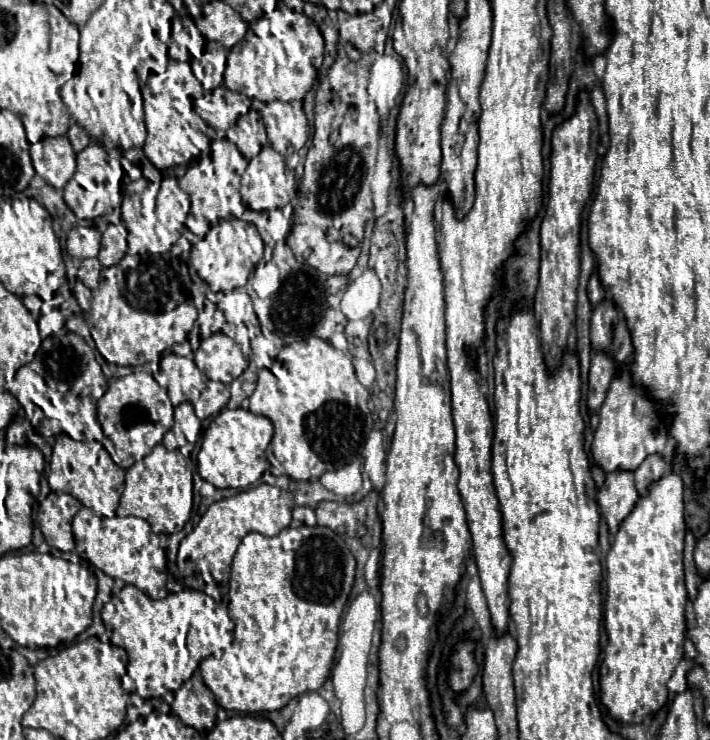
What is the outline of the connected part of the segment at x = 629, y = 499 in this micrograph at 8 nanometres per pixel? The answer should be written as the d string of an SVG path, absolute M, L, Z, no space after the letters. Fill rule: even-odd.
M618 470L608 472L604 486L598 490L598 506L604 514L610 534L614 534L614 528L626 518L626 512L634 508L634 500L638 500L638 490L634 486L634 472L630 470Z

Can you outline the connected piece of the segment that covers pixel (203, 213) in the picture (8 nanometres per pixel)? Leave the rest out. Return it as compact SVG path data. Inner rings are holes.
M226 138L214 140L210 149L202 152L190 164L186 174L179 179L180 188L190 197L190 213L194 214L196 218L206 218L210 229L221 220L241 218L246 206L242 202L239 190L246 166L248 166L248 160L238 152L238 148L230 140L226 140Z

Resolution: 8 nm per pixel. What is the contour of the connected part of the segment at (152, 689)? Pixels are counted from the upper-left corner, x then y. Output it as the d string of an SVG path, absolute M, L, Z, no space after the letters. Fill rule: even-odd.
M124 586L120 590L120 594L114 594L110 598L110 602L104 606L101 618L110 632L111 642L128 652L126 674L121 679L123 689L138 694L144 700L164 698L168 692L176 692L194 674L194 670L198 668L202 658L208 658L214 652L228 648L233 642L234 622L230 620L226 608L220 608L204 592L190 590L190 588L178 593L169 593L164 599L152 600L150 596L140 592L136 586Z

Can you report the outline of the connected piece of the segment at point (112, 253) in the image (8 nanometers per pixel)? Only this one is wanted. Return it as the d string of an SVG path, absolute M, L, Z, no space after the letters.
M110 224L108 230L102 234L102 248L98 254L98 260L102 262L102 266L114 266L122 260L122 256L126 254L126 228L114 226Z

